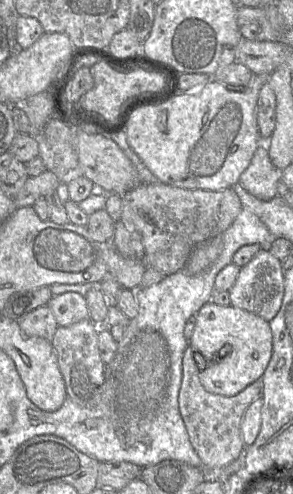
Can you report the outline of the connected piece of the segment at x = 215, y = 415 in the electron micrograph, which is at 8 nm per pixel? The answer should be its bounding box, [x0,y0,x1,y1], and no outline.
[178,345,263,470]

